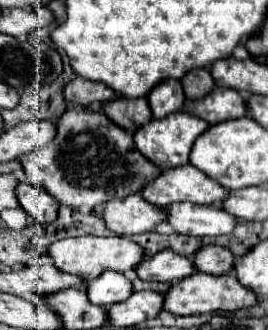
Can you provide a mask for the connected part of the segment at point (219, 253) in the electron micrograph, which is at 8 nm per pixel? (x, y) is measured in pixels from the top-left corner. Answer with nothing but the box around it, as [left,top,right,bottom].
[194,246,236,276]

